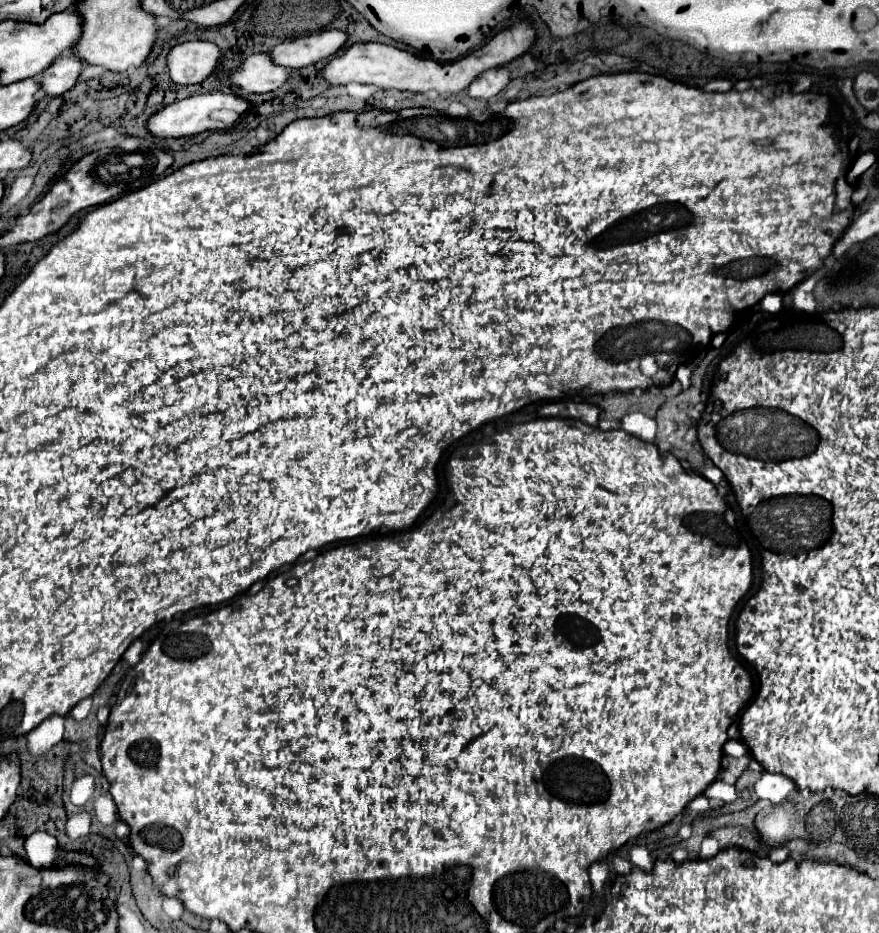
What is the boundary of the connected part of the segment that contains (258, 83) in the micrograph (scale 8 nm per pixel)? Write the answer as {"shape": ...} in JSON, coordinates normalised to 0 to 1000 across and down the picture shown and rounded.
{"shape":[[[296,57],[296,59],[284,59],[275,68],[275,72],[271,72],[264,78],[264,89],[268,93],[273,93],[273,98],[278,98],[278,100],[305,100],[305,98],[319,95],[328,87],[328,83],[330,83],[330,74],[309,70],[309,65],[305,63],[305,57]]]}

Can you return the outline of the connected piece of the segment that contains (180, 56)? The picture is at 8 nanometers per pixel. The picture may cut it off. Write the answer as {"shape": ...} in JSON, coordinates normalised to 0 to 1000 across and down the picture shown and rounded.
{"shape":[[[205,46],[191,57],[191,78],[203,91],[223,91],[234,87],[246,76],[250,61],[250,50],[243,46]]]}

